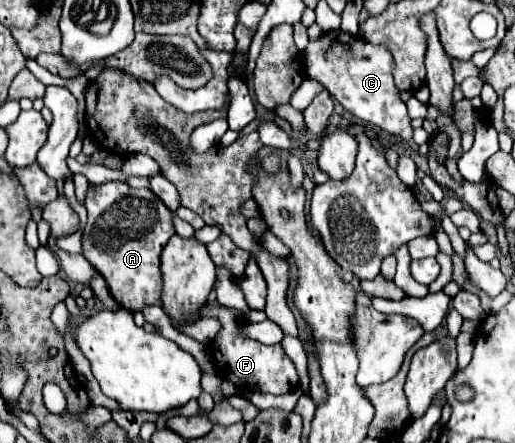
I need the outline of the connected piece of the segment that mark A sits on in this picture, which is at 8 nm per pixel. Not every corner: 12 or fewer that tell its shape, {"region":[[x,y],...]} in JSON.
{"region":[[126,182],[86,194],[84,258],[128,310],[162,306],[172,212]]}

